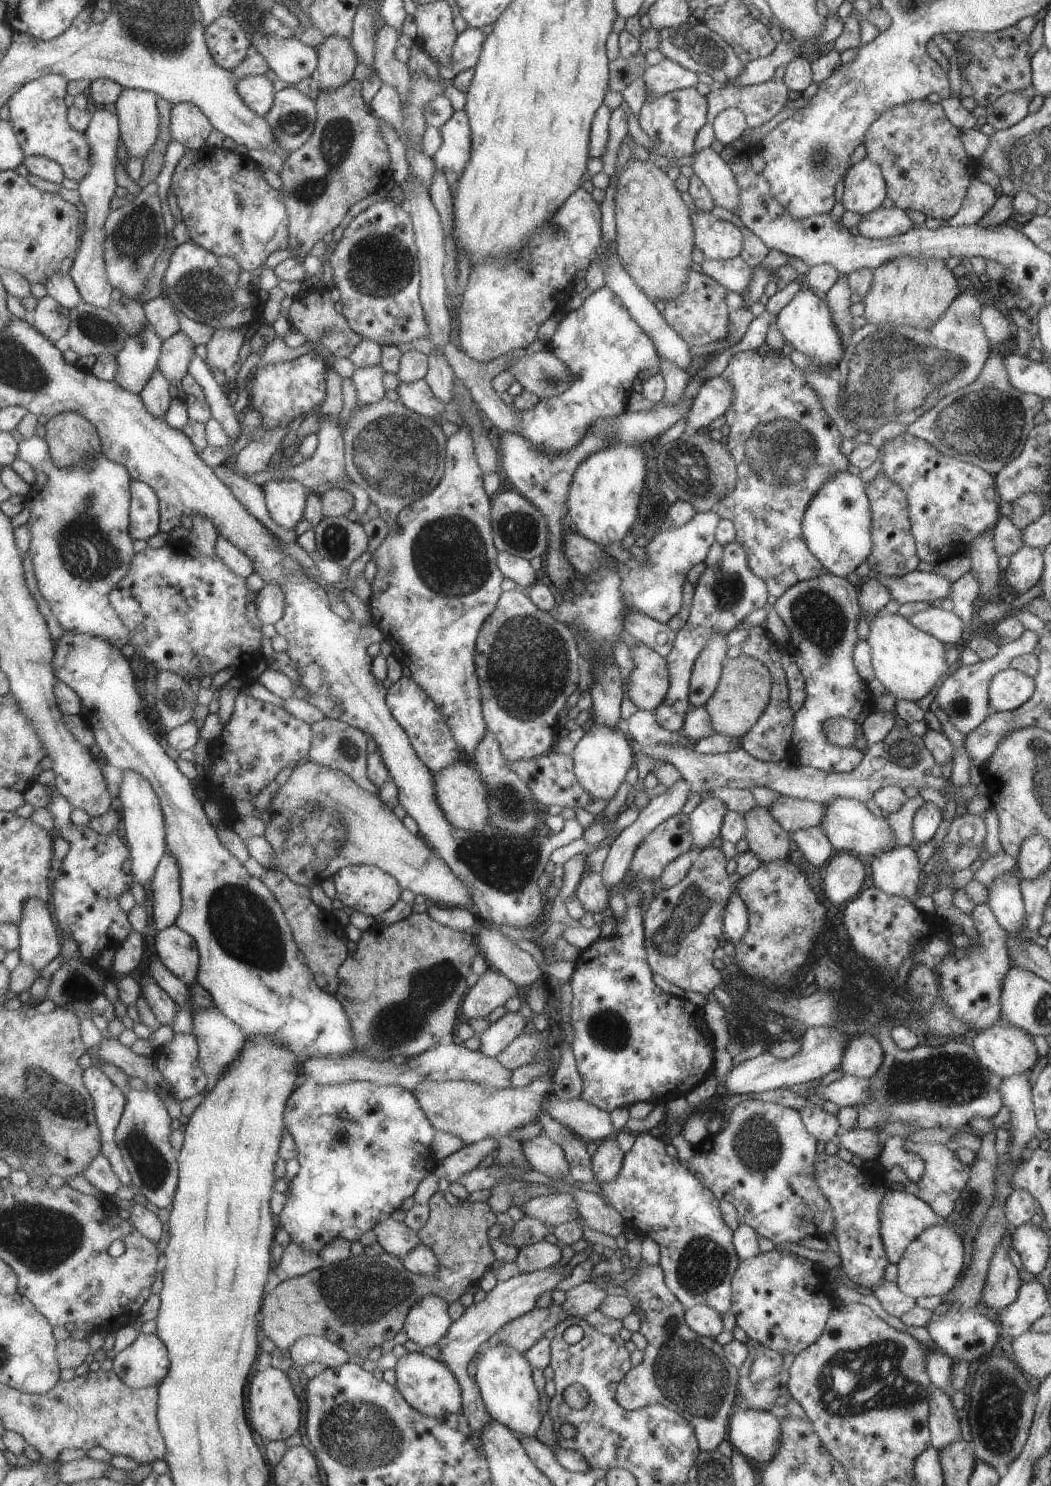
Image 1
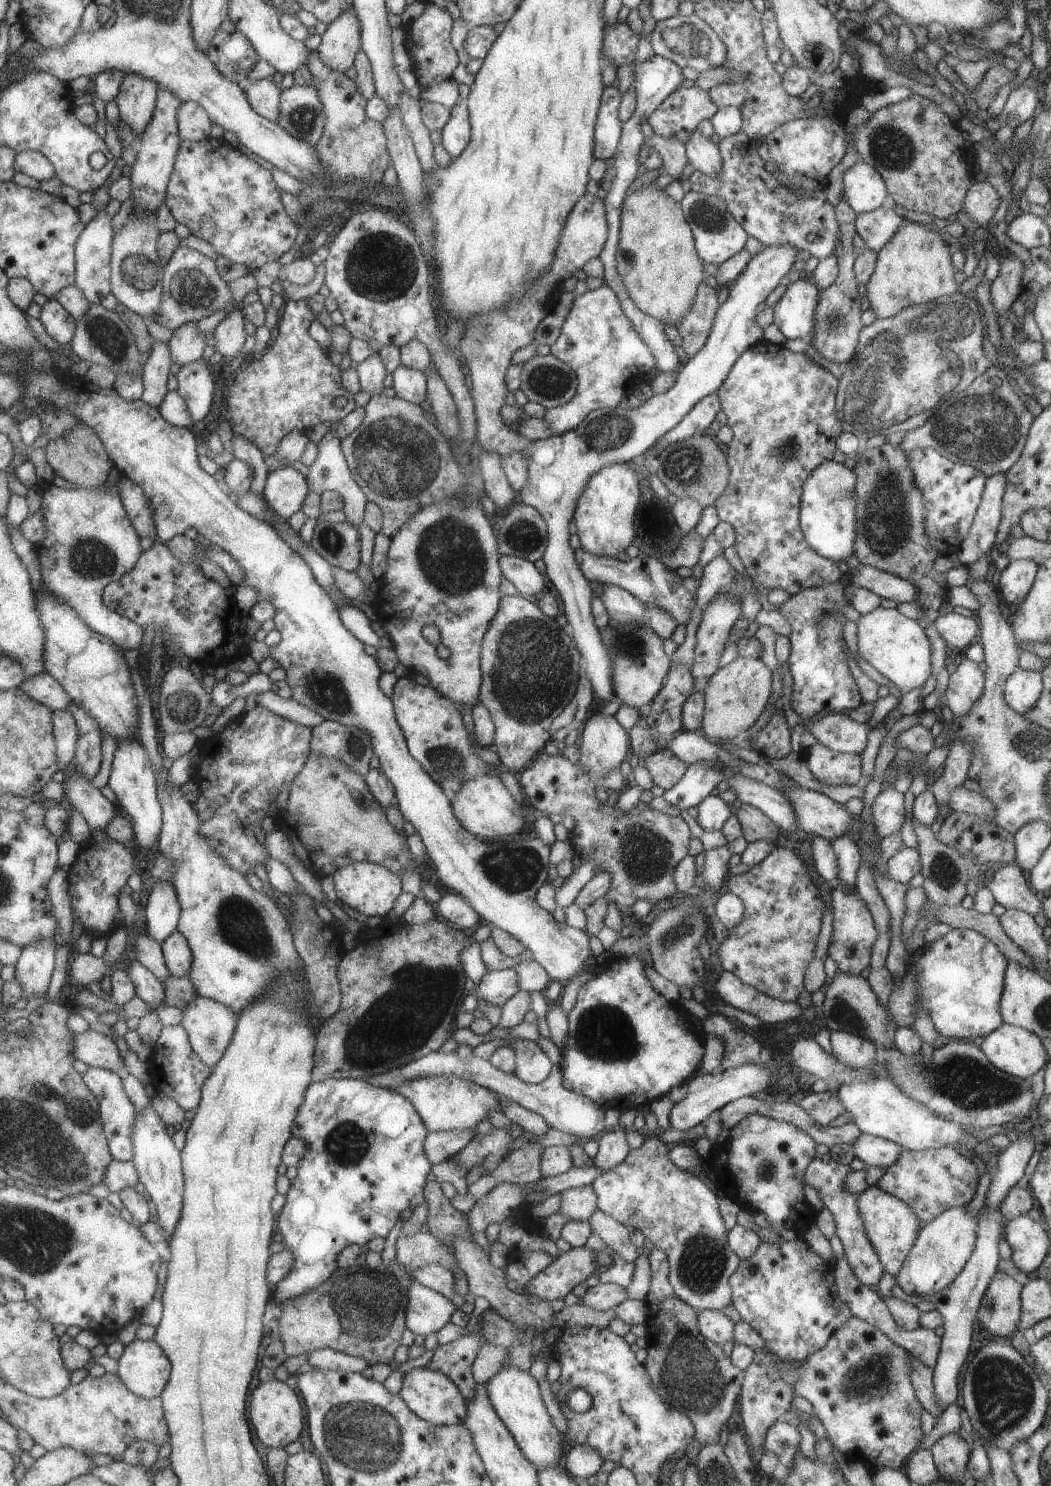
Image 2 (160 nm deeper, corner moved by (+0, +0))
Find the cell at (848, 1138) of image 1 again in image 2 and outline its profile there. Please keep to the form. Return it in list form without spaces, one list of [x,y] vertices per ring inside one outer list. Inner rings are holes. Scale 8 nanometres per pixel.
[[[860,1133],[859,1137],[853,1140],[851,1147],[854,1158],[863,1161],[867,1166],[885,1169],[897,1162],[902,1148],[895,1142],[866,1133]]]

